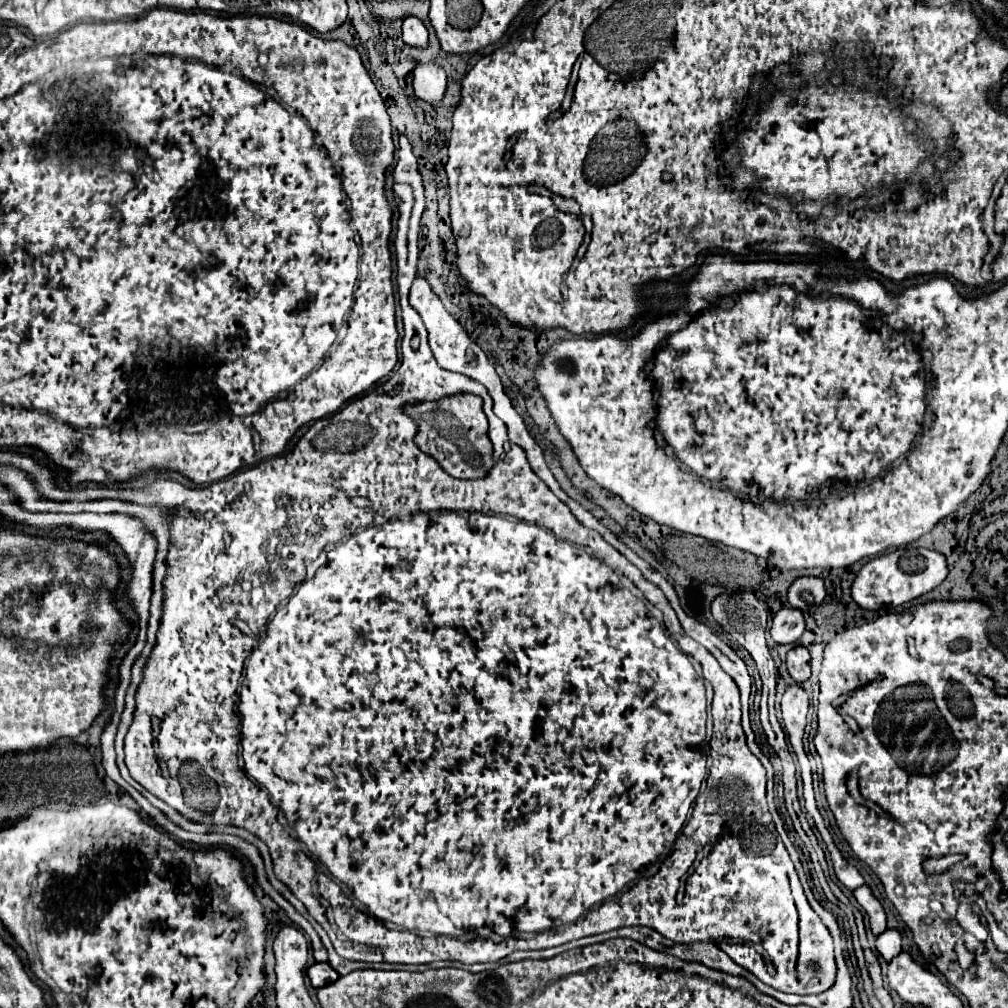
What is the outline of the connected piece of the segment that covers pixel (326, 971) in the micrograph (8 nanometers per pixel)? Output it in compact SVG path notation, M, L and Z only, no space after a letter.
M314 963L306 973L310 977L312 987L316 987L316 989L322 987L322 985L328 985L328 983L332 983L340 977L328 963Z

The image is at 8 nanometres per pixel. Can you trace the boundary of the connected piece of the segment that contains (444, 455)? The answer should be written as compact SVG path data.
M452 395L444 397L436 403L416 403L408 407L408 415L412 415L420 431L416 435L416 445L432 455L446 473L462 479L486 477L494 467L492 459L492 441L488 437L488 419L482 411L482 399L476 395Z

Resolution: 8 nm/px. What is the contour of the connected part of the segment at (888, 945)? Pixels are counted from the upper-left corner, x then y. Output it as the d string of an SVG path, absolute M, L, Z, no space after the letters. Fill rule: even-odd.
M886 929L886 931L876 939L876 949L878 949L878 953L880 953L886 961L894 959L894 957L902 951L902 947L900 947L900 933L898 933L896 929Z

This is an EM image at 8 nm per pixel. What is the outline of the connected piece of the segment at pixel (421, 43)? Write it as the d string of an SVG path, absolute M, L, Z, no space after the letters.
M406 17L402 21L402 39L412 47L426 47L428 45L428 31L418 17Z

